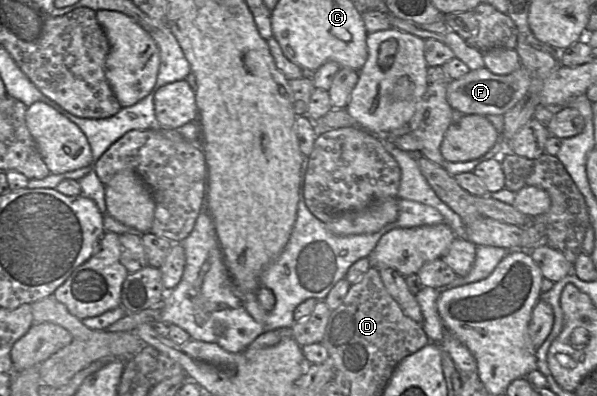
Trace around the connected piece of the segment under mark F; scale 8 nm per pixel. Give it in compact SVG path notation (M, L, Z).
M523 66L508 75L497 75L483 67L470 70L459 79L449 80L446 97L453 110L457 110L464 115L504 116L526 95L530 84L529 72Z

